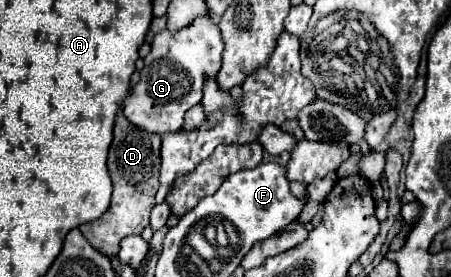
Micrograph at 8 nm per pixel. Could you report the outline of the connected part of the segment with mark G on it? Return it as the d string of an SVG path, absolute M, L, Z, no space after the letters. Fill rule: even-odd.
M211 16L195 18L187 28L179 30L179 34L171 34L169 30L157 34L151 44L151 52L145 56L141 80L131 88L129 98L123 102L125 118L133 126L159 136L181 130L185 112L201 102L203 80L215 78L219 72L221 50L221 30L217 20Z

